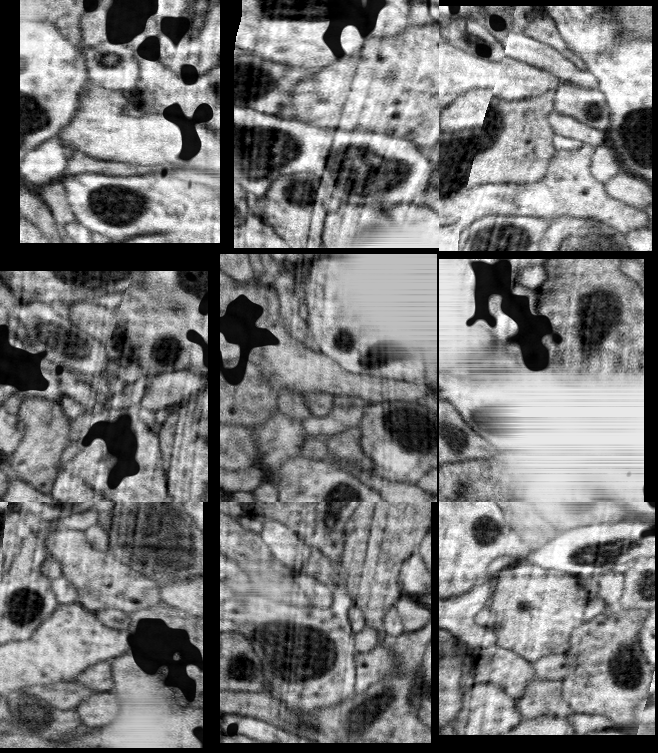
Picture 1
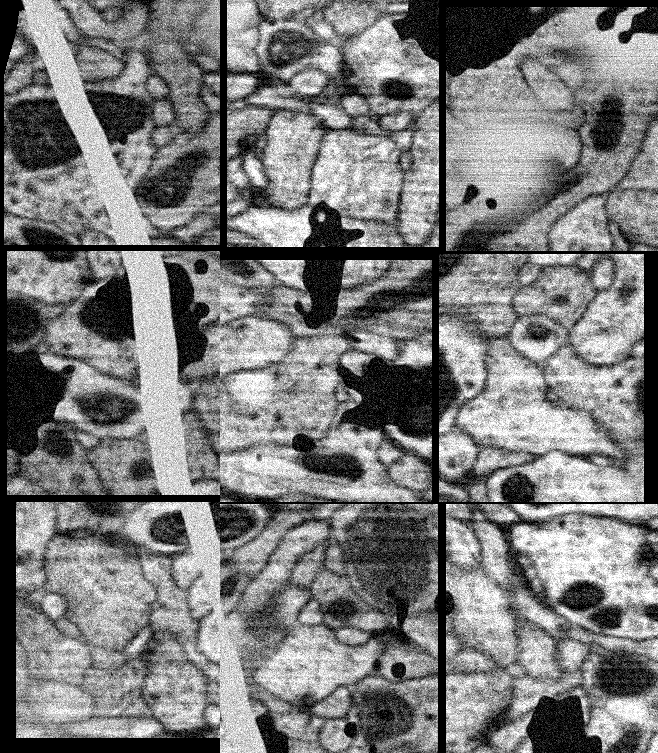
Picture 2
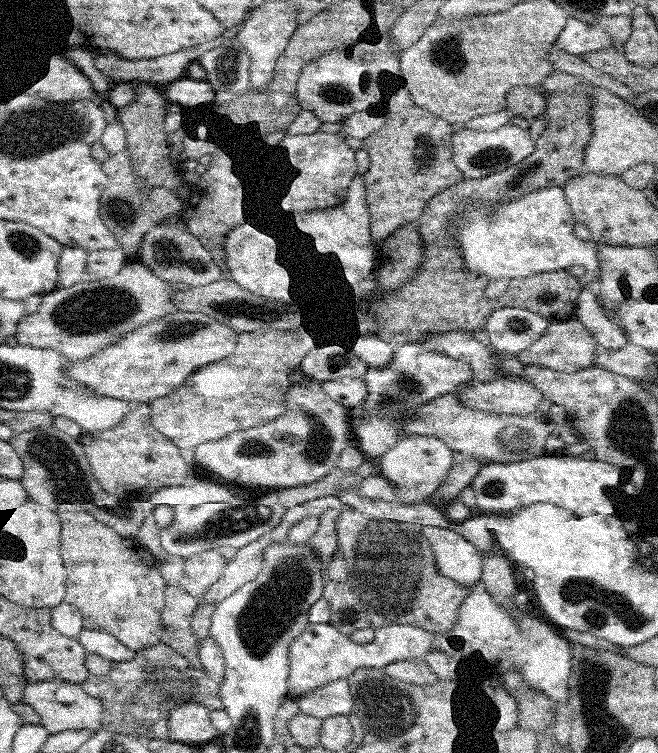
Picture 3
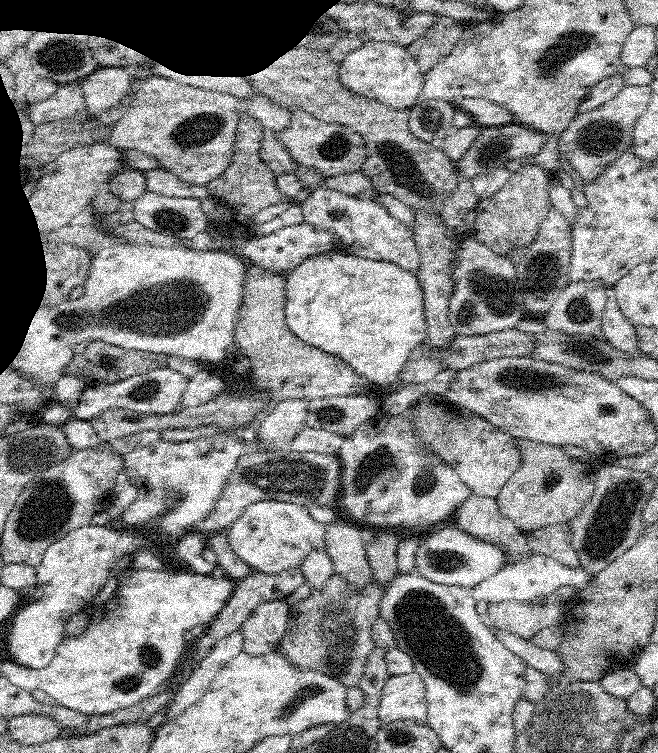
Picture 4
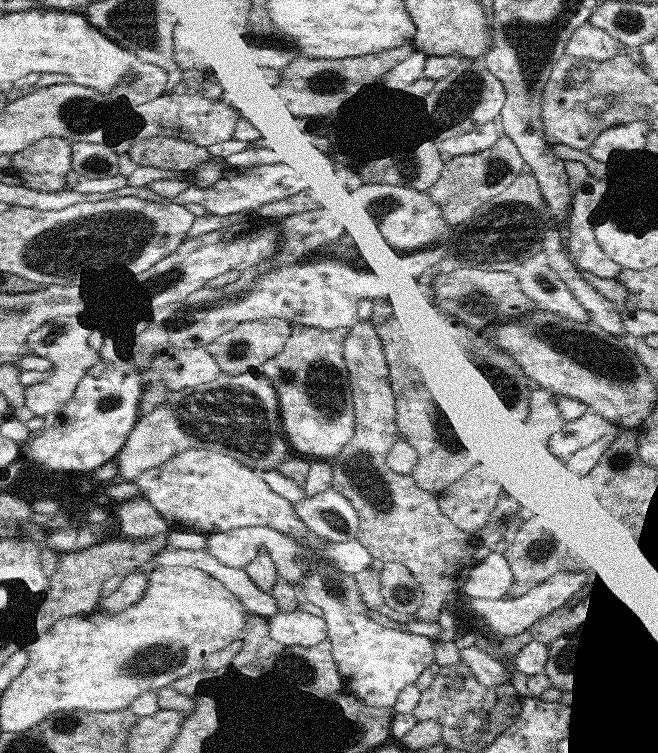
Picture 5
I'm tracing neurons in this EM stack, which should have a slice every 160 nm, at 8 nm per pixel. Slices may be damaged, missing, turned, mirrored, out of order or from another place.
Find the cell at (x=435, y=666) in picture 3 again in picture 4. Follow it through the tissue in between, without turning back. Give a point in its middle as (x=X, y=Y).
(x=269, y=749)

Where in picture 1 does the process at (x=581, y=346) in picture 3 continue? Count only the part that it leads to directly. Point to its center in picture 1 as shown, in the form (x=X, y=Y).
(x=209, y=13)

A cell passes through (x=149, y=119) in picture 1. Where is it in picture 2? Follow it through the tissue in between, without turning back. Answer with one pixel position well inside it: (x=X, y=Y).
(x=512, y=413)

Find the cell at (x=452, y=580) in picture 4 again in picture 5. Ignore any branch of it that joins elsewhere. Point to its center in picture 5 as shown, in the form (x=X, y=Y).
(x=330, y=516)

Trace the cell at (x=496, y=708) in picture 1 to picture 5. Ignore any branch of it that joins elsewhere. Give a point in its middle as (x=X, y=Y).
(x=528, y=751)

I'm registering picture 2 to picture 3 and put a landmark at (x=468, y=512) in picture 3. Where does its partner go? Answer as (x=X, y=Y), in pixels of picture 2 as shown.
(x=507, y=514)

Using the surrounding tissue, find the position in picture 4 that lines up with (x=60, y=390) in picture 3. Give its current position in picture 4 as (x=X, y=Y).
(x=614, y=428)

